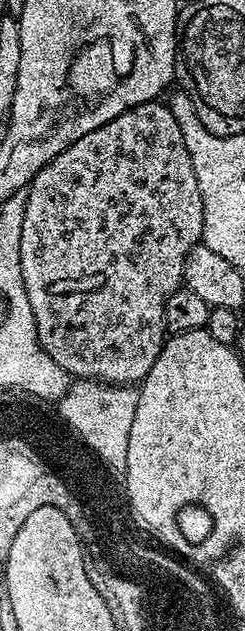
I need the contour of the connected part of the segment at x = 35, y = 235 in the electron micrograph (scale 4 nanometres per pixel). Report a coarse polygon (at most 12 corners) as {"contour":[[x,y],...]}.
{"contour":[[169,104],[25,190],[20,271],[70,377],[141,383],[202,240]]}

